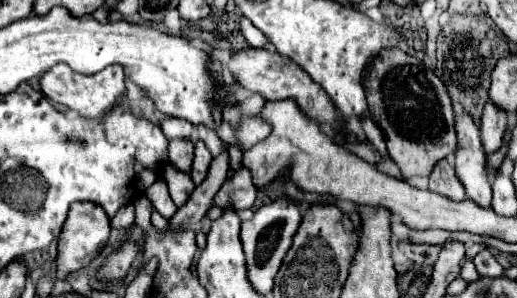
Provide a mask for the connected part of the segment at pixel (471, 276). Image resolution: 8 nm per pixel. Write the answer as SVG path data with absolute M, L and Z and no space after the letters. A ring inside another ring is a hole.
M466 260L463 262L460 276L468 282L474 282L480 278L480 275L473 264L473 260Z

